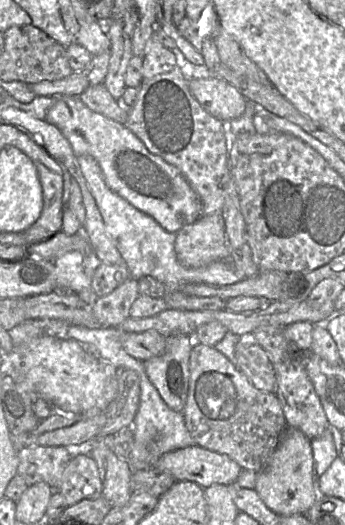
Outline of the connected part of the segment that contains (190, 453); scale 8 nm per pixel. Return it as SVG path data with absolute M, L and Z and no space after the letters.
M197 445L165 453L154 468L170 473L177 481L194 482L204 489L214 484L233 485L242 470L241 466L229 456Z

